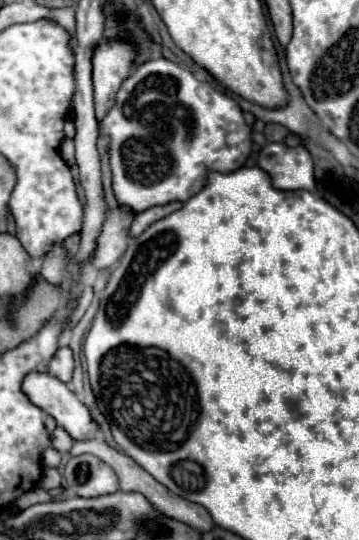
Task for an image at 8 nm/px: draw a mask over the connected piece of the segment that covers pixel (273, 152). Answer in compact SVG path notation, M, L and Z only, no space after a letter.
M268 143L262 147L258 167L272 177L272 185L280 191L314 191L314 161L304 145L290 147L286 143Z

